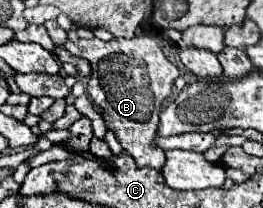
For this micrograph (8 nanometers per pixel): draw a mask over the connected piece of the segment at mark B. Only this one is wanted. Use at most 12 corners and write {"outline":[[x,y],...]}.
{"outline":[[150,36],[66,42],[136,166],[160,170],[156,120],[178,68]]}

